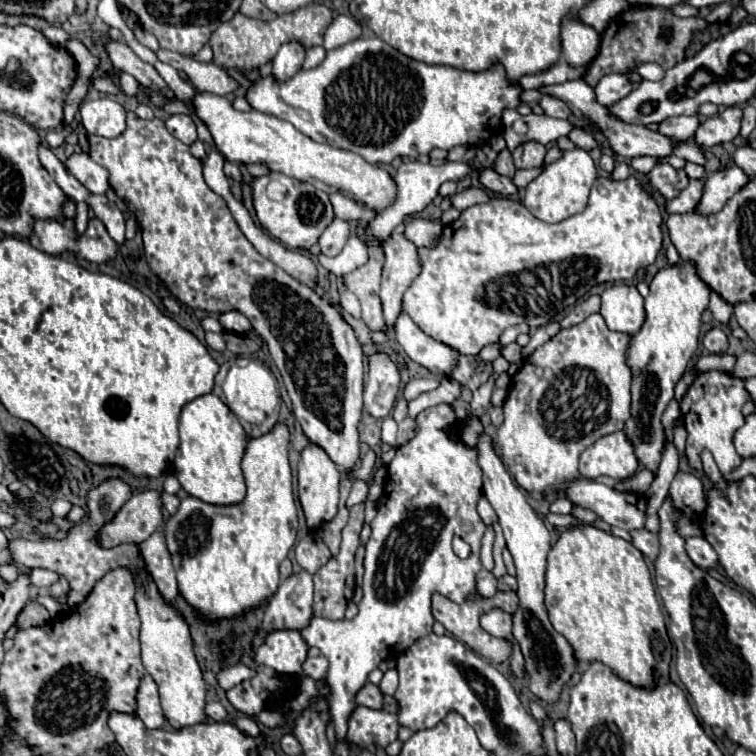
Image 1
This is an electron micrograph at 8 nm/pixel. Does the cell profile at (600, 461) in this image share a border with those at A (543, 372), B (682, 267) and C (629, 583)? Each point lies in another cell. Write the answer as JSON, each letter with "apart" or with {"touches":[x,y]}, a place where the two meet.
{"A":{"touches":[592,444]},"B":{"touches":[634,446]},"C":"apart"}

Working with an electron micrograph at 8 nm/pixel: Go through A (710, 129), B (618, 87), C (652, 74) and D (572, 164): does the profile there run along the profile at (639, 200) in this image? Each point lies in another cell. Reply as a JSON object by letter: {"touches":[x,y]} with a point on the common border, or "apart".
{"A":"apart","B":"apart","C":"apart","D":{"touches":[565,218]}}

